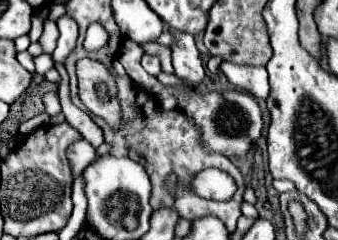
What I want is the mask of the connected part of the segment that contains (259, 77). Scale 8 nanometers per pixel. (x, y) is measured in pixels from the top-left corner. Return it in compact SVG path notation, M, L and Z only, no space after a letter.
M225 61L221 65L221 71L239 89L245 89L247 93L253 93L253 97L267 99L269 95L269 81L267 81L267 69L263 65L237 65L231 61Z

